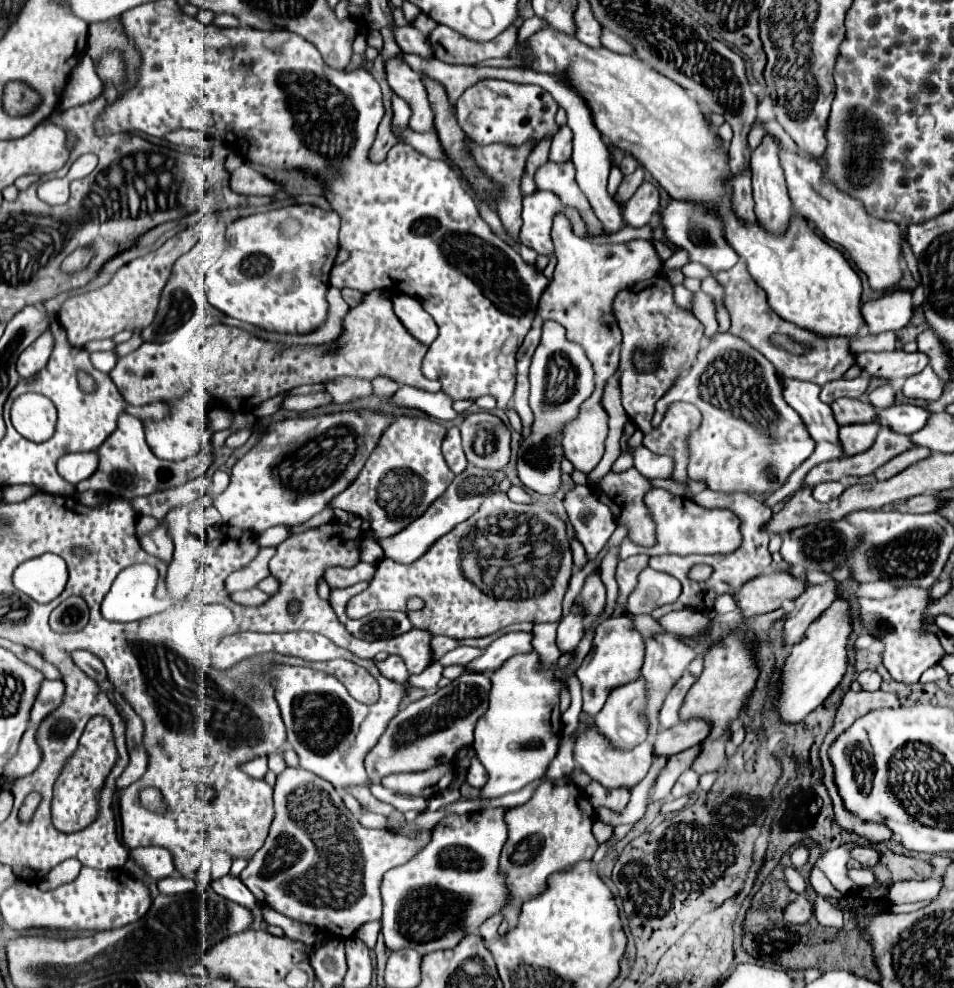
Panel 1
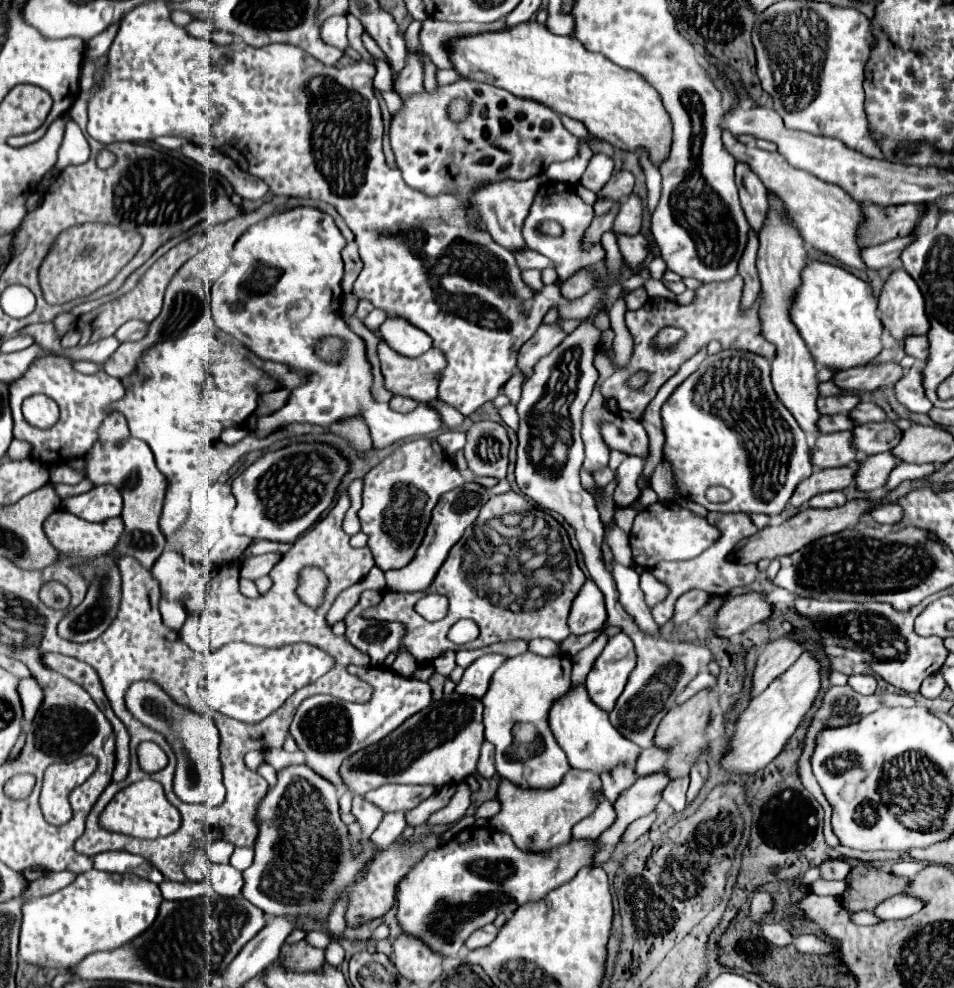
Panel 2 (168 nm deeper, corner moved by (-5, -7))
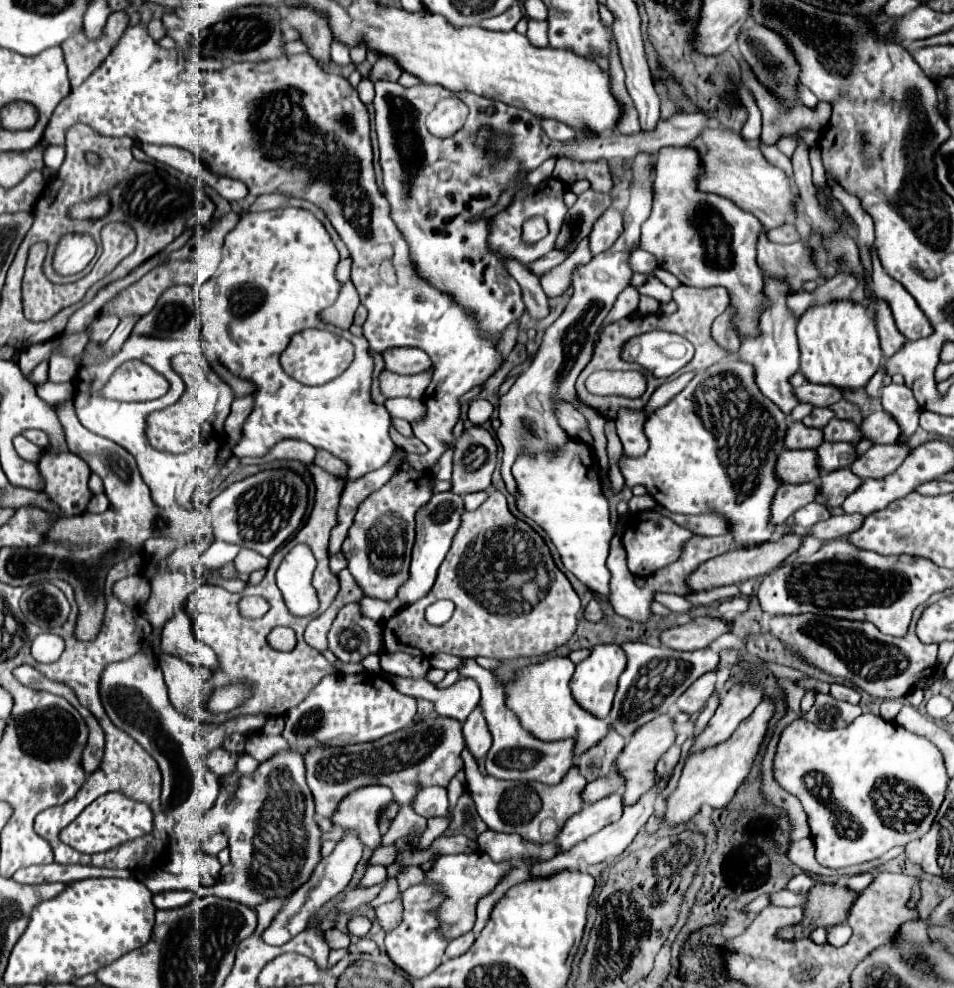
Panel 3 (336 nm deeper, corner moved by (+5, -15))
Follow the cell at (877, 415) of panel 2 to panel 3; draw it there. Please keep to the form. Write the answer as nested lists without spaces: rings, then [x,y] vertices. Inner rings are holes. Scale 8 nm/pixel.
[[[834,418],[824,426],[824,440],[828,442],[860,442],[862,430],[852,420]]]

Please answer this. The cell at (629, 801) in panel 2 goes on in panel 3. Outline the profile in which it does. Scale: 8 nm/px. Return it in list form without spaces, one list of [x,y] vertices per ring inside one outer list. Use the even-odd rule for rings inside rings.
[[[610,794],[594,804],[588,804],[578,812],[578,816],[572,816],[566,822],[566,828],[562,828],[562,836],[558,836],[558,846],[562,850],[576,846],[584,838],[596,834],[598,830],[606,828],[608,824],[616,822],[624,812],[622,796],[620,794]]]

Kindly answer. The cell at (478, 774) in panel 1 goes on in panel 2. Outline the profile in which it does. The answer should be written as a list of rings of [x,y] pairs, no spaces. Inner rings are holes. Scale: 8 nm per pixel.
[[[484,740],[482,748],[480,748],[480,762],[478,762],[476,772],[484,778],[492,778],[496,774],[496,770],[494,770],[494,748],[492,748],[492,744],[488,744],[488,740]]]

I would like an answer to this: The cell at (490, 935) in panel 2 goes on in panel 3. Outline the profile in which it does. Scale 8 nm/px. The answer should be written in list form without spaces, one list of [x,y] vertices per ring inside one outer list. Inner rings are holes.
[[[468,932],[468,934],[460,936],[458,940],[452,940],[452,942],[448,944],[448,948],[446,948],[446,956],[448,956],[448,958],[456,958],[456,956],[466,954],[466,952],[470,950],[470,946],[474,944],[474,940],[476,940],[476,934],[474,934],[474,932]]]

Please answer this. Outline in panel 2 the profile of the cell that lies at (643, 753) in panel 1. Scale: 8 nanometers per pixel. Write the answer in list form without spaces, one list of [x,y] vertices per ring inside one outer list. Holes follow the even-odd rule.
[[[584,684],[570,686],[568,692],[552,704],[548,724],[560,748],[566,752],[566,756],[570,756],[570,766],[578,770],[592,770],[602,774],[604,770],[614,768],[618,762],[634,762],[640,754],[640,748],[628,738],[620,736],[620,732],[610,724],[608,712],[590,700]]]

